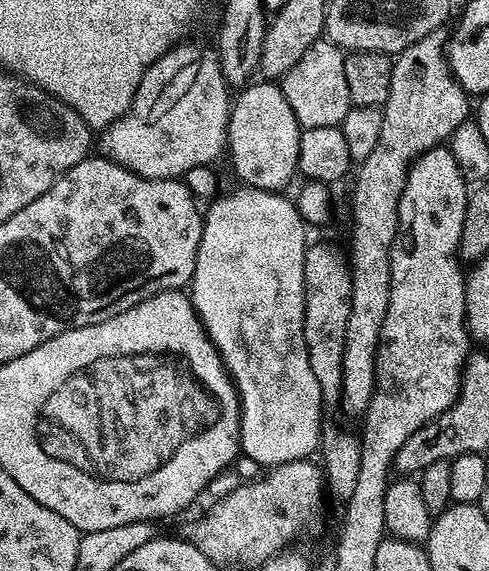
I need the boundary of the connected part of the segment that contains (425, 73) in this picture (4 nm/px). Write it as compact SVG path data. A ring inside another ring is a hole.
M443 28L435 29L430 35L426 35L426 39L418 39L418 43L406 47L406 51L395 54L390 75L390 95L382 106L384 111L382 132L372 154L366 160L359 162L355 170L356 182L352 185L352 253L350 251L352 295L349 299L350 315L346 322L344 378L338 405L356 419L363 418L376 386L376 352L380 342L382 323L386 319L386 307L390 307L390 283L392 282L390 251L398 231L400 218L398 203L406 187L408 172L413 161L417 161L426 151L443 146L451 138L452 132L470 117L470 105L468 109L470 97L457 83L455 75L452 74L452 68L448 65L446 33L444 32Z

